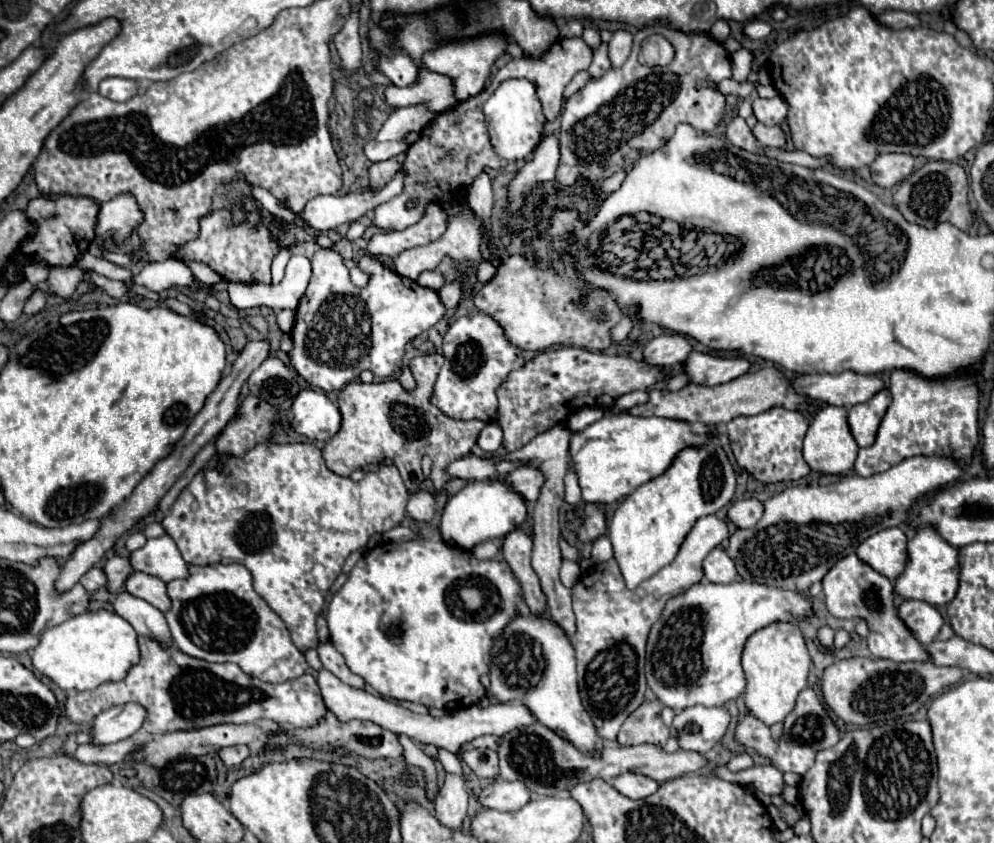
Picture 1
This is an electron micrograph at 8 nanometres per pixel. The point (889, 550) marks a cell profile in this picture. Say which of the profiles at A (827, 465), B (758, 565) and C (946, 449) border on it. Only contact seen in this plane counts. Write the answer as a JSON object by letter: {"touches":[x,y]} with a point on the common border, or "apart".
{"A":"apart","B":{"touches":[877,532]},"C":"apart"}

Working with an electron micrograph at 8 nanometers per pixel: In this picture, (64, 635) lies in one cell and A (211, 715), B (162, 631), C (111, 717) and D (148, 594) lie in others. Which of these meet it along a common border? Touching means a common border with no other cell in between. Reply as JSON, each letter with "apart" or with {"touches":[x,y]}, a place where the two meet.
{"A":{"touches":[113,680]},"B":{"touches":[126,621]},"C":"apart","D":"apart"}

